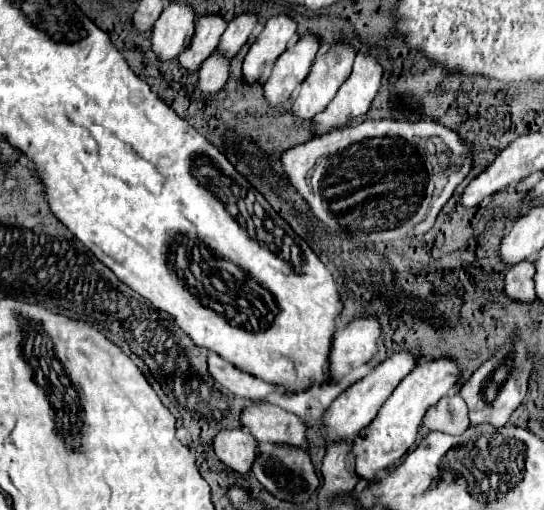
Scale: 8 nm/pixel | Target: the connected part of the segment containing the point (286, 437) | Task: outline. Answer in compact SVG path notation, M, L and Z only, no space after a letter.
M255 402L241 414L241 422L251 434L265 444L289 444L307 450L305 422L279 406L269 402Z

